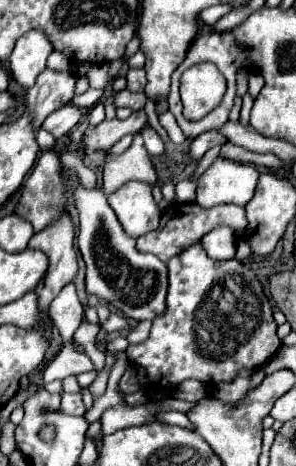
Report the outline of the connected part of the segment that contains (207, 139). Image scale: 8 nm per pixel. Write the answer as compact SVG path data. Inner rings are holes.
M215 130L215 134L199 134L193 142L191 142L191 146L189 146L189 156L193 158L193 160L201 160L203 158L203 154L209 150L209 148L213 148L213 146L217 146L217 144L223 144L223 142L227 142L217 130Z

